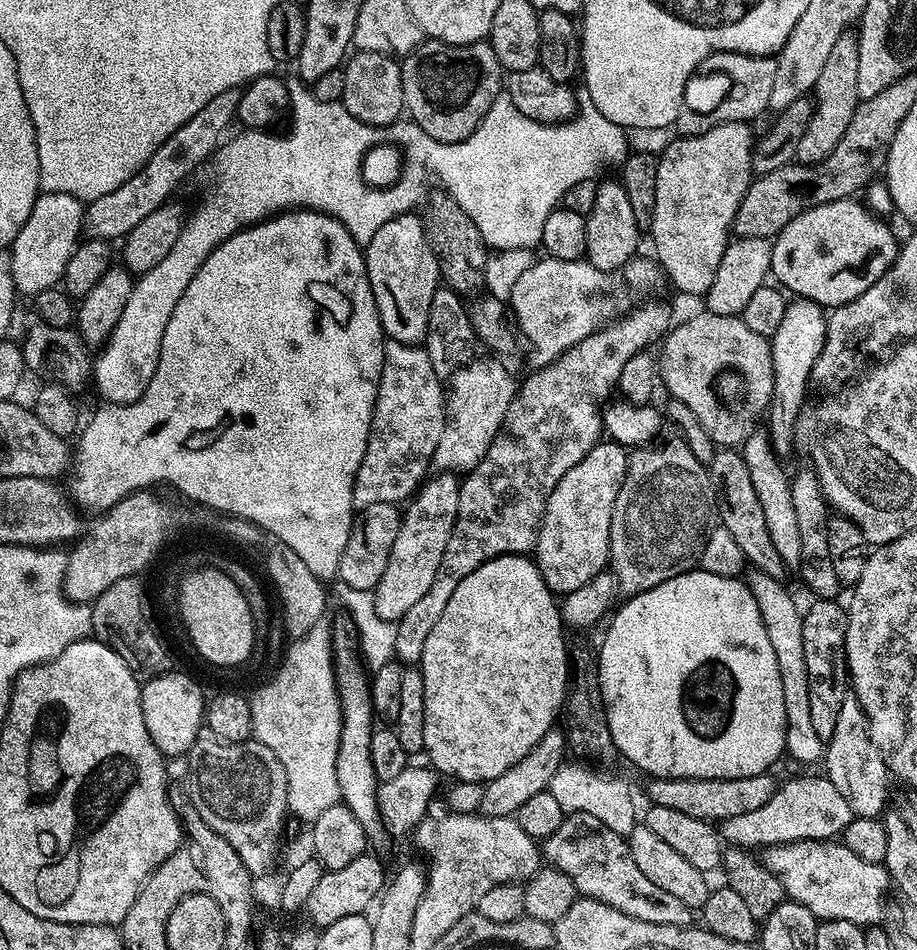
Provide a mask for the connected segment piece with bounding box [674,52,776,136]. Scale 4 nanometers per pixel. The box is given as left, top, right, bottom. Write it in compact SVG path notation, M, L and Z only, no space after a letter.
M715 52L710 54L700 63L701 73L717 72L728 75L732 83L729 90L726 106L723 106L714 115L700 115L698 113L681 111L680 117L676 119L675 131L680 136L697 136L706 130L710 130L721 120L742 120L745 122L755 121L755 116L760 116L764 111L769 111L770 94L774 87L774 70L776 61L772 56L747 56L741 52Z

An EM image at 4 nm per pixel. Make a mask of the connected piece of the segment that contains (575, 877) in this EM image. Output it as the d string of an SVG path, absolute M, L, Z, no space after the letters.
M581 812L565 815L562 826L542 842L542 856L548 859L545 861L551 867L562 870L562 874L574 882L581 897L606 902L606 906L614 906L614 910L622 910L622 914L630 914L630 918L642 918L642 922L659 922L662 926L689 926L693 923L693 909L674 898L674 894L650 882L650 878L642 874L638 862L634 862L627 839L602 826L596 818Z

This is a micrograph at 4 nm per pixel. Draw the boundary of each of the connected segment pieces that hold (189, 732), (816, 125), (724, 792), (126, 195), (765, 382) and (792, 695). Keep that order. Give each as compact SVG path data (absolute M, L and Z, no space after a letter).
M169 670L160 676L153 676L143 681L140 689L142 698L142 722L146 722L154 746L166 758L184 756L190 746L202 735L205 727L206 695L200 684L184 672Z
M846 34L838 38L834 50L830 50L830 58L826 58L826 66L822 66L822 74L818 74L818 82L814 89L814 111L806 126L806 134L798 142L796 160L801 164L821 164L842 142L842 134L846 134L846 126L850 126L850 118L854 118L854 110L860 100L858 94L858 46L856 36Z
M768 772L754 774L750 778L652 778L647 782L649 801L652 804L666 806L670 810L690 814L690 818L702 818L709 822L719 822L738 814L750 814L750 810L758 810L758 806L770 802L778 787L778 780Z
M240 88L222 90L222 94L214 94L190 122L178 126L147 162L143 164L118 190L110 190L110 194L102 194L102 198L91 201L84 214L84 226L89 237L109 242L119 241L130 234L142 218L154 214L162 205L173 199L172 191L199 166L215 153L225 139L224 131L236 120L236 111L240 101Z
M707 310L678 324L663 337L658 351L658 376L663 387L668 387L667 395L694 410L717 446L743 445L772 405L774 366L769 337L754 334L739 316L718 316Z
M757 571L751 575L746 583L754 594L754 602L758 602L758 614L762 614L762 626L766 626L772 653L774 658L778 658L778 674L782 674L782 698L786 702L784 746L787 755L792 755L800 764L819 765L826 741L818 738L810 715L810 682L806 678L806 657L802 647L801 605L796 605L795 598L783 588L785 585L781 581Z

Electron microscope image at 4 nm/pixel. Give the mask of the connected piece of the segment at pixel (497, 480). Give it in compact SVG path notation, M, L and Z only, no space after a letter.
M652 302L641 303L644 304L641 308L633 307L612 323L601 326L597 332L590 334L590 338L563 352L557 360L532 370L536 372L530 373L517 387L516 397L510 402L510 410L506 410L506 418L490 450L486 450L482 462L478 462L478 466L460 480L457 520L450 534L450 542L446 542L446 554L442 554L442 566L438 566L434 583L431 584L430 590L426 590L426 594L422 594L422 599L412 609L406 610L406 614L402 614L402 618L395 621L395 659L408 666L419 665L430 630L434 630L438 618L442 618L442 610L446 610L450 594L454 594L458 582L462 582L466 574L474 574L478 566L499 556L528 554L535 549L536 535L540 532L546 502L554 486L562 482L562 474L566 474L566 470L578 466L578 462L582 462L582 458L586 458L586 454L590 454L590 450L594 450L594 446L601 443L604 421L602 406L597 401L609 399L608 391L611 388L613 391L620 383L622 366L626 366L626 362L634 358L634 354L652 346L648 344L655 345L673 323L672 312L666 305L648 303Z

